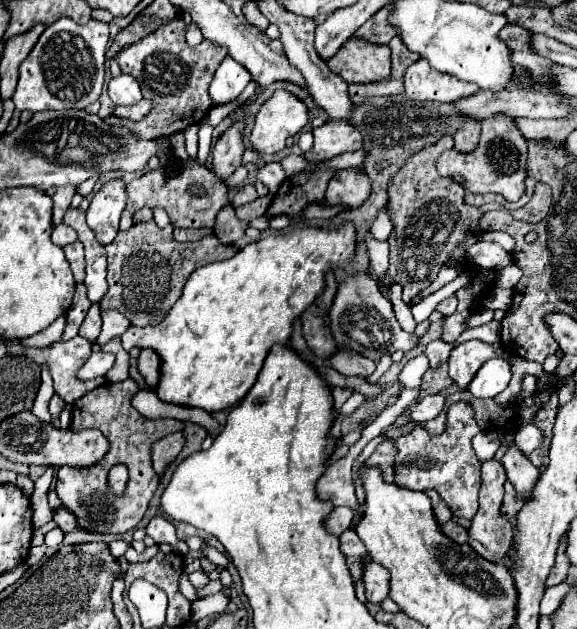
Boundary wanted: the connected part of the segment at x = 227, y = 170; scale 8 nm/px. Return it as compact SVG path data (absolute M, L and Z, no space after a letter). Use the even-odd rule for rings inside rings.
M242 120L234 122L214 144L212 172L222 180L232 176L234 170L240 166L242 154L246 150L246 146L244 146L244 128L246 128L246 122L242 122Z

